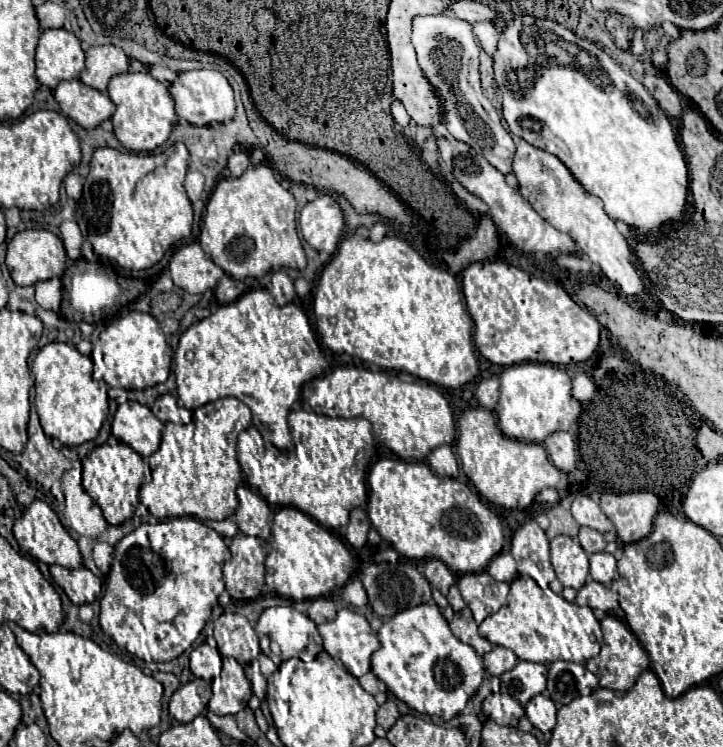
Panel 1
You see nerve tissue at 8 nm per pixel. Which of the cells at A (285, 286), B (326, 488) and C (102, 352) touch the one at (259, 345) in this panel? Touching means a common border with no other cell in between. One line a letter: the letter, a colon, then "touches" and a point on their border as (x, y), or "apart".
A: touches (275, 301)
B: touches (271, 442)
C: touches (172, 358)

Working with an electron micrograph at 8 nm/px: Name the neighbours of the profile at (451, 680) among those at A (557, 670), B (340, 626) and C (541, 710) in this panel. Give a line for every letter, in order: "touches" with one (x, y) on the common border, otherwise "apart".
A: apart
B: touches (376, 650)
C: apart

